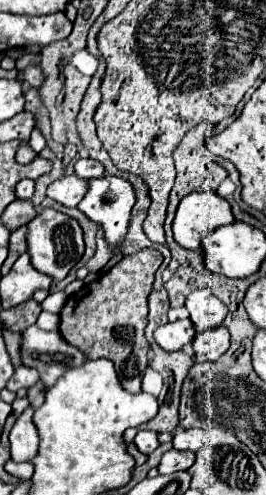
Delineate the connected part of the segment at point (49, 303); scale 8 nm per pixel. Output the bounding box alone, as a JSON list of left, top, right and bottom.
[42,292,66,314]

